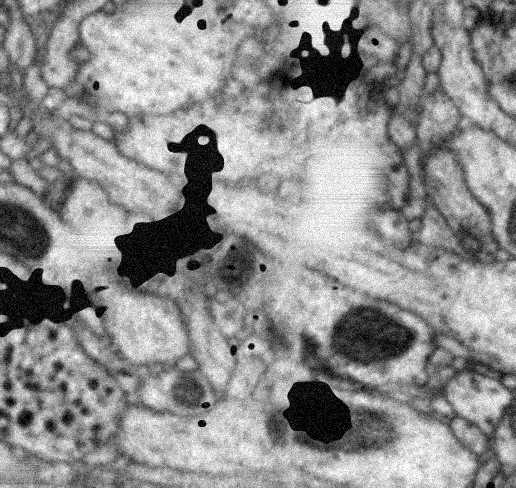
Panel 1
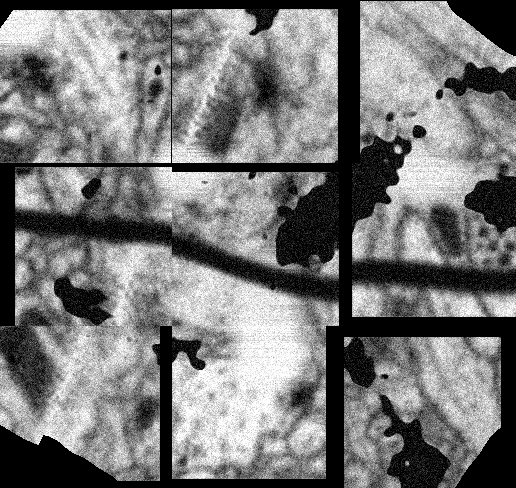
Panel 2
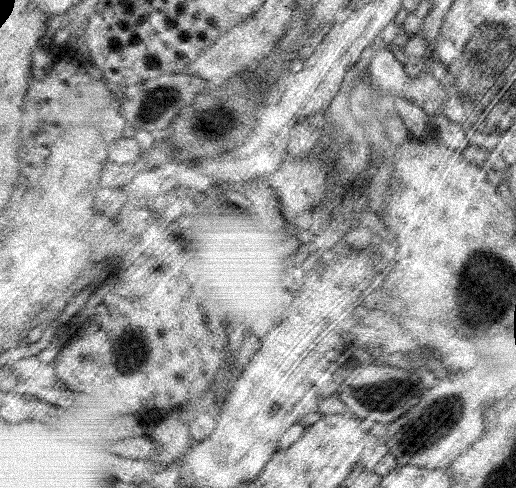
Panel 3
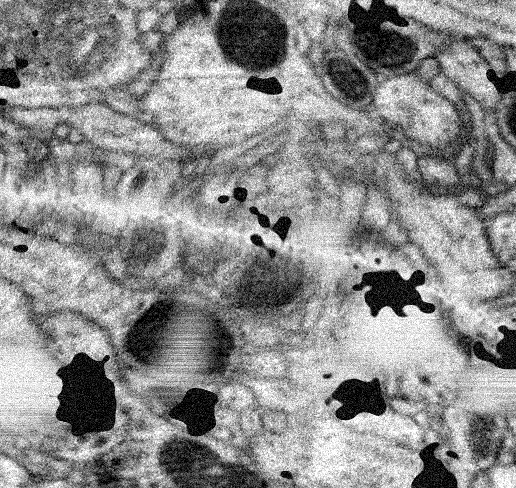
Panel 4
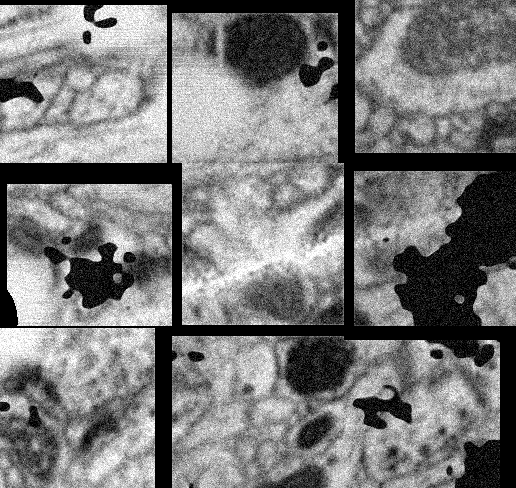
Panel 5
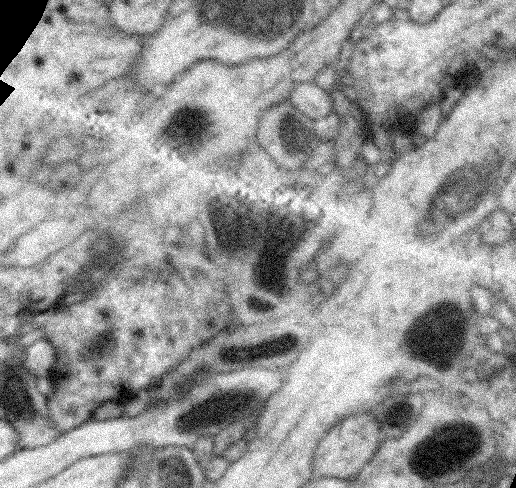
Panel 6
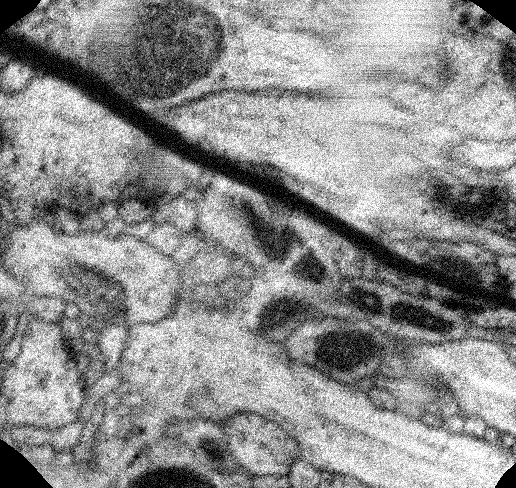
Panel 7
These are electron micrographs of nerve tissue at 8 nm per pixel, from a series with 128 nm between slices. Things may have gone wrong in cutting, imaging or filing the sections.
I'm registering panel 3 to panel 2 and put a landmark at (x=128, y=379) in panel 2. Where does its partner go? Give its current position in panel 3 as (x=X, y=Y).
(x=469, y=315)

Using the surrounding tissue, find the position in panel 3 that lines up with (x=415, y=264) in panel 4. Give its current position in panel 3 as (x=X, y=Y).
(x=199, y=424)

